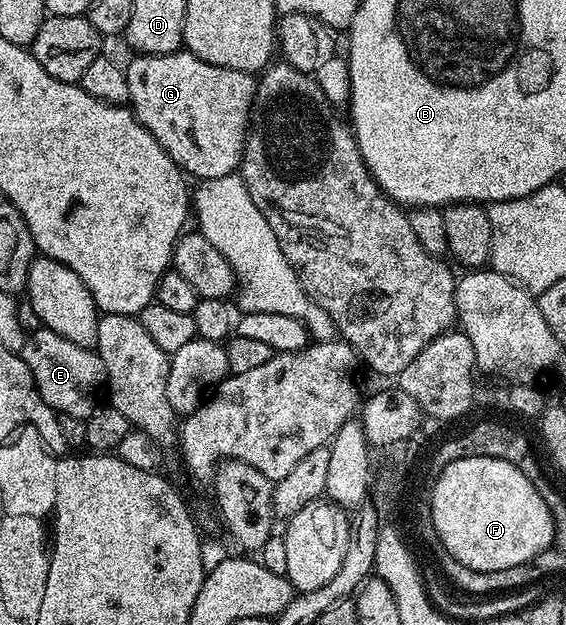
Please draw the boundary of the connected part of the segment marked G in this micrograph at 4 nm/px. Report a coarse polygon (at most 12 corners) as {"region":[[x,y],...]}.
{"region":[[127,63],[130,109],[185,175],[237,173],[251,74]]}

